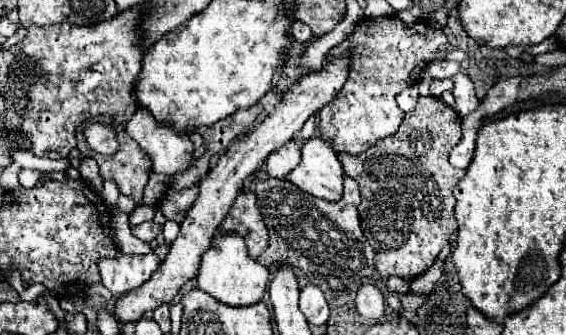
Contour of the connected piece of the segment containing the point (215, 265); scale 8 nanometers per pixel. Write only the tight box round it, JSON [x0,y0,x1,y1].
[197,234,269,306]

